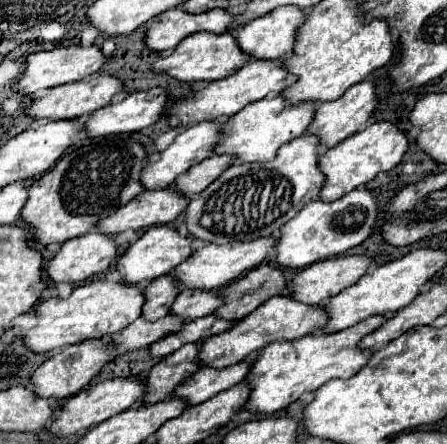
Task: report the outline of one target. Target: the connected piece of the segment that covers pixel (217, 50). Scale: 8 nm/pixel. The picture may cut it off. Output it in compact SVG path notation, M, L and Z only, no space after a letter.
M196 32L188 38L184 38L170 56L154 62L152 70L166 72L172 78L182 80L182 82L202 82L202 80L226 78L228 74L232 74L232 70L240 70L240 66L248 64L250 60L252 60L252 56L244 54L244 50L240 50L240 46L232 34Z

